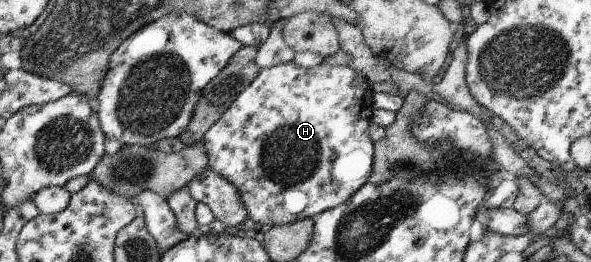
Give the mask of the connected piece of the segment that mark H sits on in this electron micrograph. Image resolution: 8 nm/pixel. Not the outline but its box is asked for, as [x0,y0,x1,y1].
[203,61,375,229]

